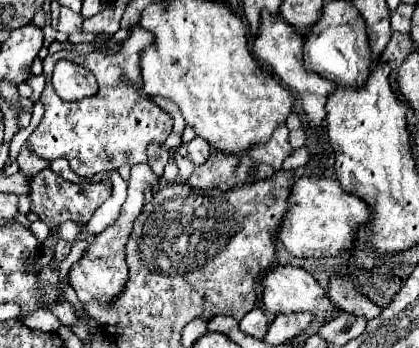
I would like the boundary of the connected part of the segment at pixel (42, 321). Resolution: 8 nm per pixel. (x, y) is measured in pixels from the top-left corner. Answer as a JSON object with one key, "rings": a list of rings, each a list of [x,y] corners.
{"rings":[[[37,310],[33,316],[25,320],[25,324],[33,330],[43,330],[43,332],[57,332],[61,328],[59,318],[53,316],[51,310]]]}

